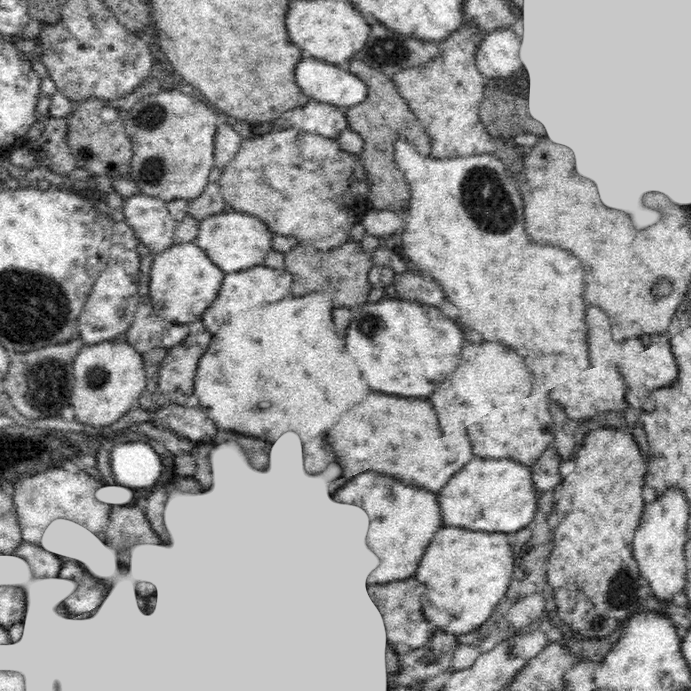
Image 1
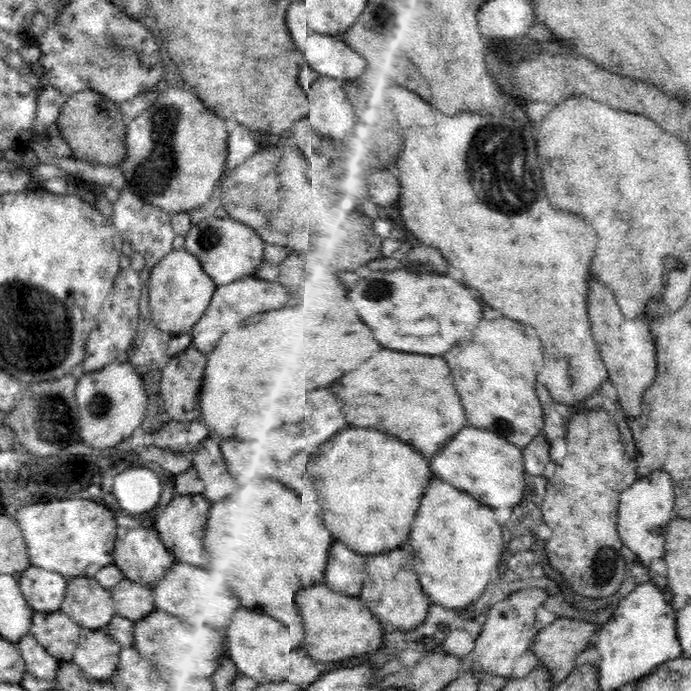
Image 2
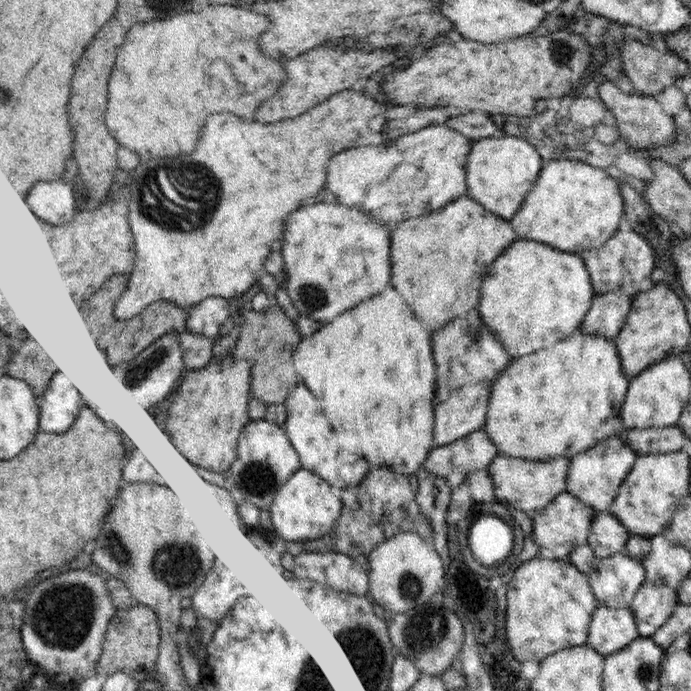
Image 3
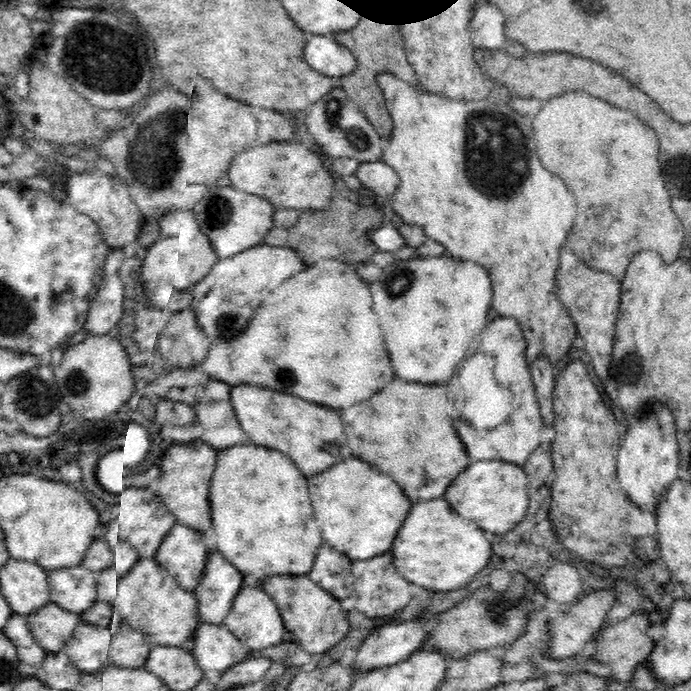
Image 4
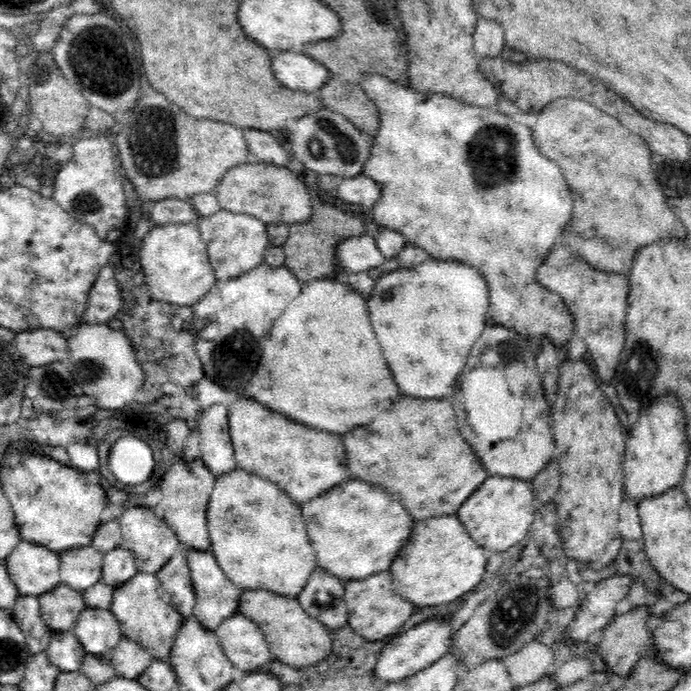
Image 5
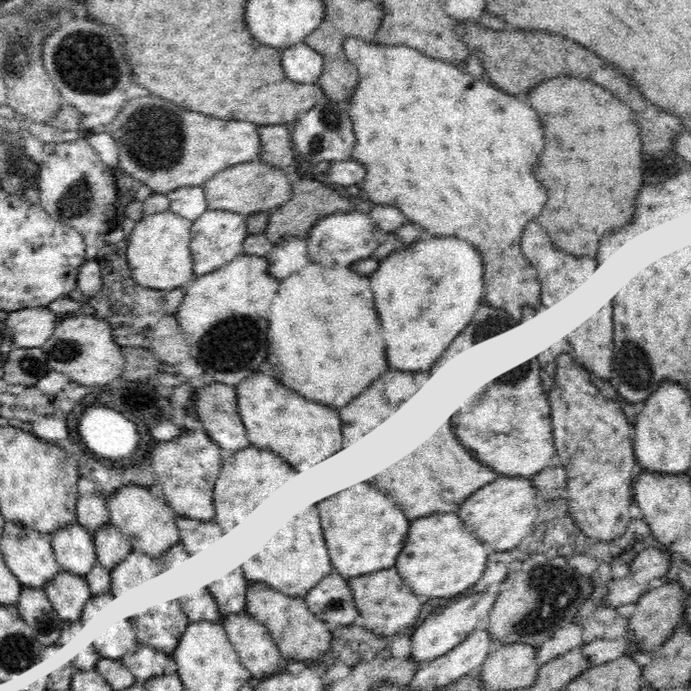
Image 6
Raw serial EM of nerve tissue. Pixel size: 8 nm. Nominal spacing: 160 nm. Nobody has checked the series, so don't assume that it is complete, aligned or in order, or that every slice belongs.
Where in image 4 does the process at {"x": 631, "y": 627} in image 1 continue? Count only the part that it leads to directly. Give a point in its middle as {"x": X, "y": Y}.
{"x": 688, "y": 649}

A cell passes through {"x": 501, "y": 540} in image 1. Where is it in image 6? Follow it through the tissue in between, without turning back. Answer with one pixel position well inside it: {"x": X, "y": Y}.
{"x": 442, "y": 558}

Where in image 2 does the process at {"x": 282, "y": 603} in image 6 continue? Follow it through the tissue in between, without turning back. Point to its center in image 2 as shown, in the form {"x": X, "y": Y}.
{"x": 336, "y": 629}

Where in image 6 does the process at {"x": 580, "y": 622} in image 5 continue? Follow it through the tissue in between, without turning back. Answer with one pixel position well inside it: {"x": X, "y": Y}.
{"x": 653, "y": 563}

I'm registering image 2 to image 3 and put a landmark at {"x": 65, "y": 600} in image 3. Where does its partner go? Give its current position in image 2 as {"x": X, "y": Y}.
{"x": 125, "y": 56}

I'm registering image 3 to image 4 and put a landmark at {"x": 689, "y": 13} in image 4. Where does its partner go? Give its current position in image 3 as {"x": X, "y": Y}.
{"x": 11, "y": 5}

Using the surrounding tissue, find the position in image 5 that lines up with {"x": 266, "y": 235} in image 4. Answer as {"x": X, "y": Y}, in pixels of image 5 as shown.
{"x": 267, "y": 251}

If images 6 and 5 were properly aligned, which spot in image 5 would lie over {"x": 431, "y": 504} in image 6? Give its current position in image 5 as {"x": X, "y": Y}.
{"x": 435, "y": 504}

